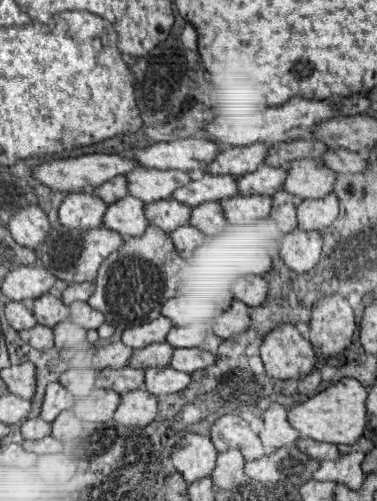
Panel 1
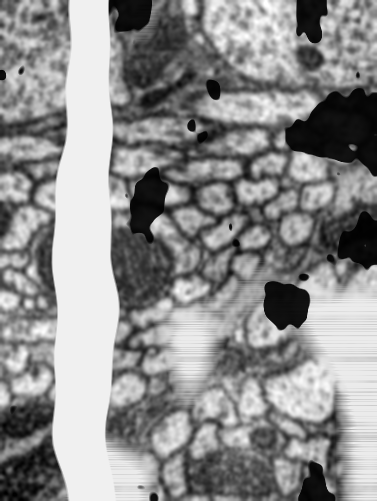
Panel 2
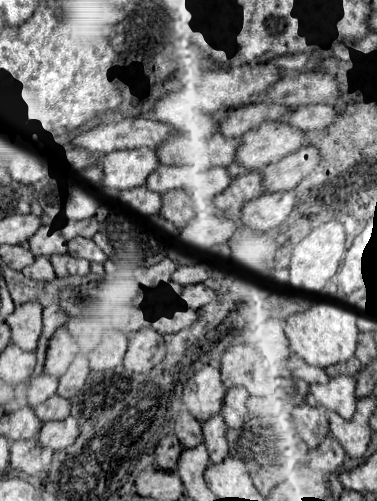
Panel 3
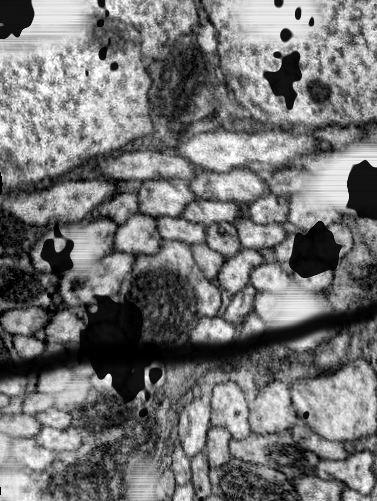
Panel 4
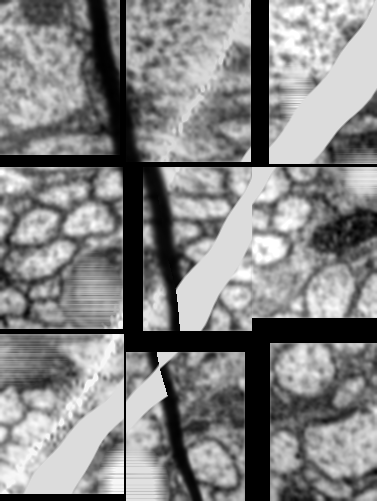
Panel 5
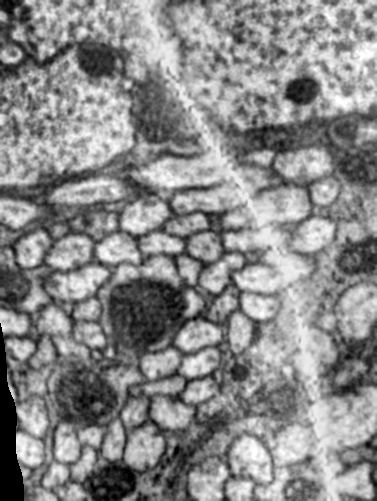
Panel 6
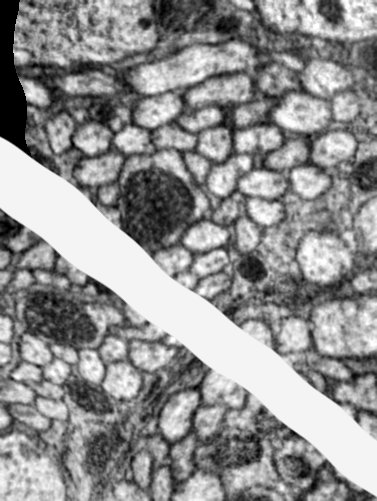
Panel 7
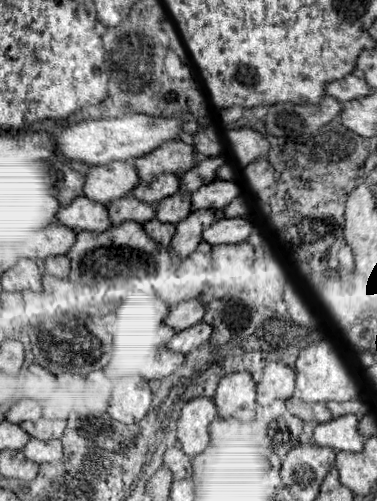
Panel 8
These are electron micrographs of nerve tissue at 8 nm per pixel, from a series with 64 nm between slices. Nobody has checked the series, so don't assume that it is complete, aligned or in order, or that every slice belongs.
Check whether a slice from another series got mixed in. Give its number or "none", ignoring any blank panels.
none

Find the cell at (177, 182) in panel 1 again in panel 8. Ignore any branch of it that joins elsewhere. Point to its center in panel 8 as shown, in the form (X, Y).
(105, 185)

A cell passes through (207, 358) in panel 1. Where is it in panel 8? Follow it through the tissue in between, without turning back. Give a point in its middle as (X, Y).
(193, 338)

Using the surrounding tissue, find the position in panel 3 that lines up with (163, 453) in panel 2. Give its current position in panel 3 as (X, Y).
(205, 417)

